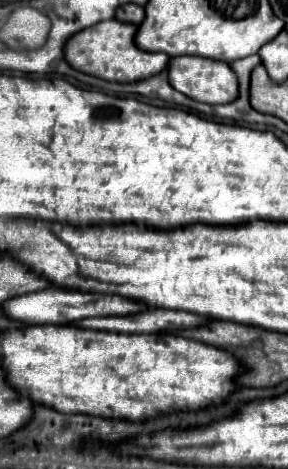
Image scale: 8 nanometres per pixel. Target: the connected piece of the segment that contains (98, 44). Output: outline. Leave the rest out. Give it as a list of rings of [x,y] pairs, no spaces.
[[[117,19],[111,21],[99,21],[75,35],[71,35],[63,47],[65,61],[87,75],[105,79],[105,81],[117,81],[117,83],[131,83],[139,79],[147,79],[151,75],[161,73],[167,67],[169,55],[167,53],[147,53],[137,49],[133,37],[137,33],[137,25],[121,23]]]

